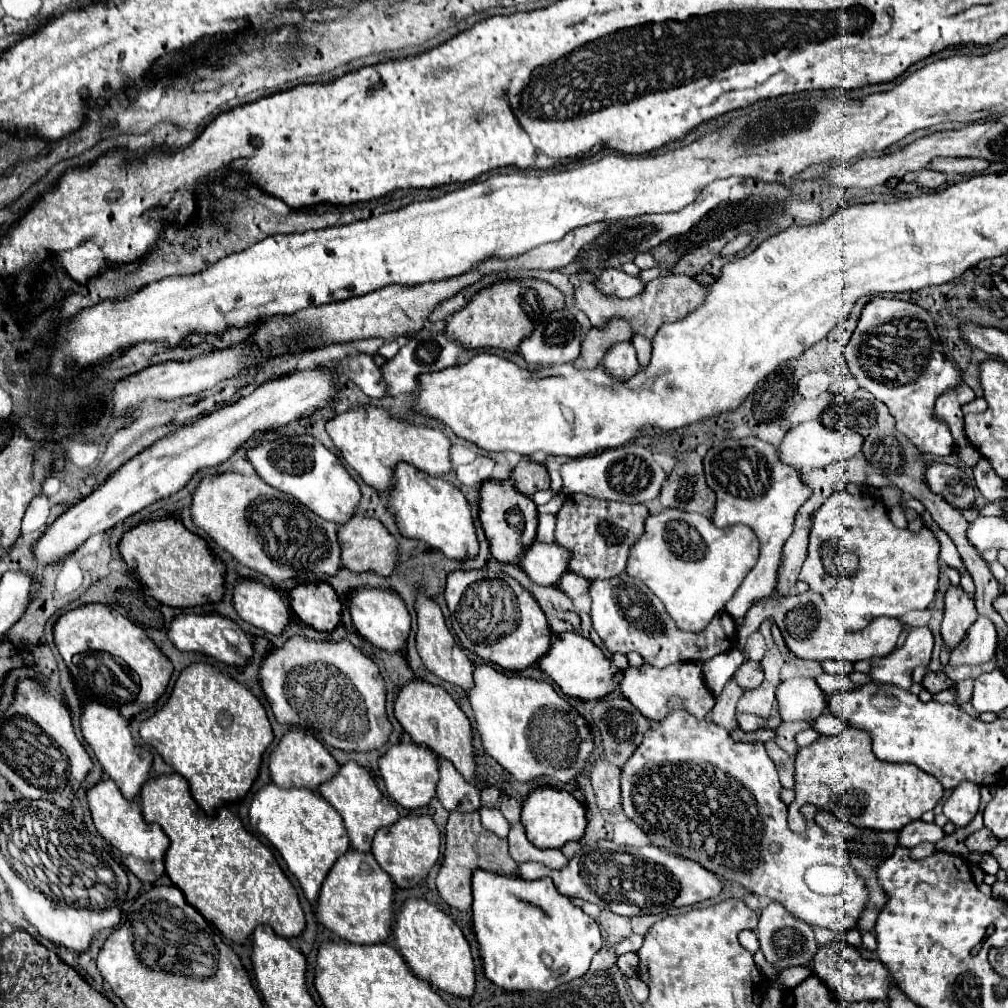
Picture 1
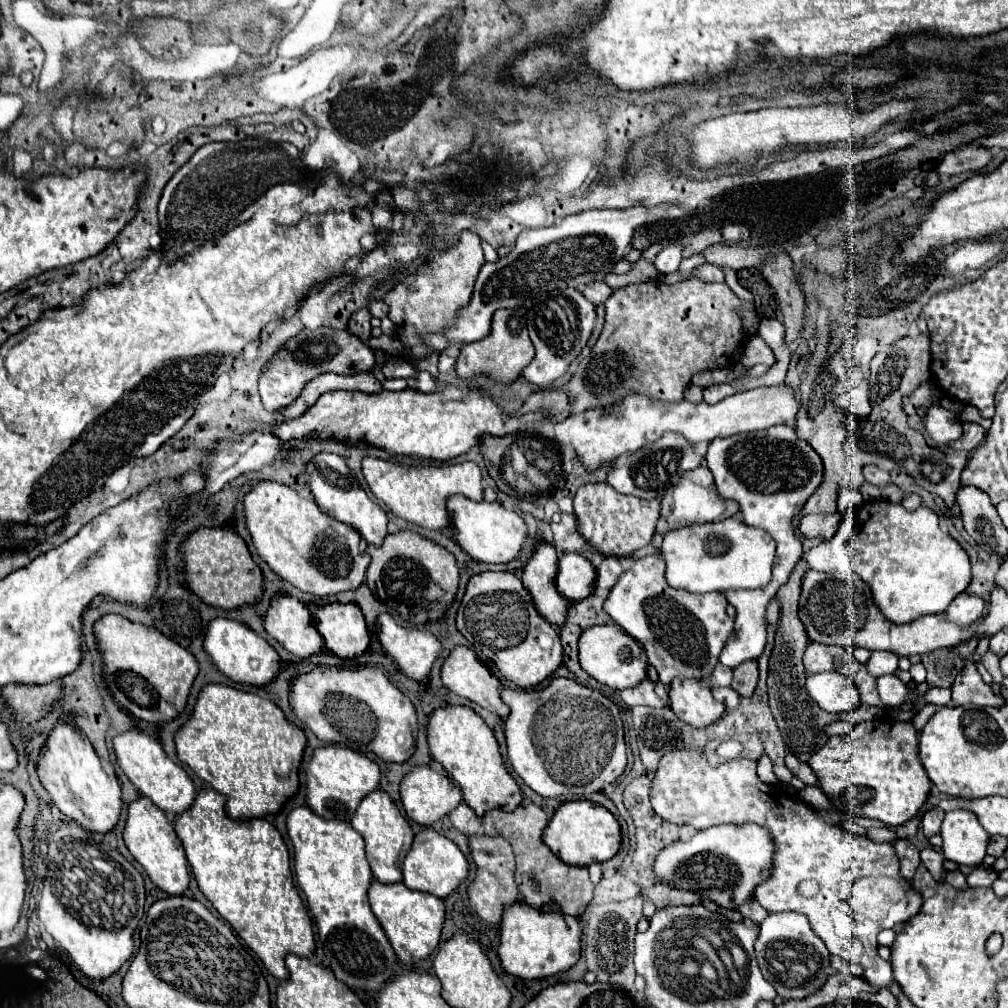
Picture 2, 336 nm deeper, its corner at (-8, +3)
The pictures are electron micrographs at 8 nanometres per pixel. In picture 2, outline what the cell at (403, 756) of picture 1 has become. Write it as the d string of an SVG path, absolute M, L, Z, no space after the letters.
M422 764L422 766L414 766L402 778L400 798L402 798L402 804L404 804L404 810L406 810L408 818L412 818L414 822L418 822L422 826L430 826L462 802L462 792L460 792L458 784L452 778L448 778L446 774L440 774L440 772L432 770L430 766Z

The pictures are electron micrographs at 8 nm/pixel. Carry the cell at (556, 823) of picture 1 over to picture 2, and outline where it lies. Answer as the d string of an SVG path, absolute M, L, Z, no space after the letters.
M570 800L556 808L550 824L542 834L542 840L566 864L588 866L594 862L610 860L618 852L622 836L616 818L604 806L588 800Z

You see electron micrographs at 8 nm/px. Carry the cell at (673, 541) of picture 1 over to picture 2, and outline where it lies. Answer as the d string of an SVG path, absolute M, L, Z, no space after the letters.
M726 518L724 522L690 524L686 528L666 532L660 554L666 562L666 582L672 588L682 588L690 594L758 590L770 582L776 544L762 528Z

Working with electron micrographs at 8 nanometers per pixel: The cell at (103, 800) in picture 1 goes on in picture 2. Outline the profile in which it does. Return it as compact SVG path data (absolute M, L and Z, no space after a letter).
M140 796L138 800L130 802L126 828L124 828L124 842L130 854L142 864L142 868L146 870L154 886L158 886L160 890L168 894L182 894L188 888L190 876L188 876L188 862L184 856L184 846L174 832L172 820L166 816L166 812L156 808L150 798Z

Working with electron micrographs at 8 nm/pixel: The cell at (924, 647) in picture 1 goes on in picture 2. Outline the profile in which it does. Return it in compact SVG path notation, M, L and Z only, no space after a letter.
M962 592L960 596L956 596L952 600L948 610L944 612L944 618L958 626L970 626L970 624L978 622L982 612L984 612L984 600L974 594Z

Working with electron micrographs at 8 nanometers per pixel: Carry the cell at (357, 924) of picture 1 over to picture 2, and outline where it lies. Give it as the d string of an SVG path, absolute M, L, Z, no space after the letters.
M374 880L368 888L368 900L374 916L382 924L382 930L386 932L402 964L414 964L418 960L424 960L436 950L444 922L444 904L440 898L436 898L434 894L410 890L402 882L380 884Z

